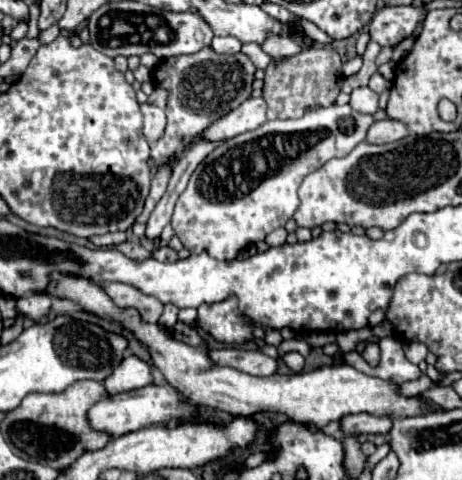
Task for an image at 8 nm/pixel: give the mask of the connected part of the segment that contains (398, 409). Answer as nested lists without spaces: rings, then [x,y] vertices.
[[[53,274],[53,282],[47,294],[73,300],[81,304],[85,310],[89,310],[91,314],[109,316],[111,320],[123,324],[149,348],[155,368],[165,376],[165,380],[171,386],[177,386],[181,394],[193,398],[193,402],[197,404],[211,406],[211,408],[229,412],[233,416],[251,416],[259,412],[281,412],[299,424],[325,426],[333,420],[339,420],[345,414],[359,414],[359,412],[367,412],[373,416],[389,416],[389,418],[429,414],[429,404],[421,396],[403,396],[399,384],[391,380],[381,380],[381,378],[361,374],[355,368],[345,366],[345,364],[319,368],[313,372],[291,374],[291,376],[271,374],[267,378],[251,376],[235,368],[215,366],[207,358],[205,352],[197,352],[189,344],[175,340],[173,336],[167,336],[167,332],[159,324],[141,322],[141,318],[137,318],[137,310],[121,310],[113,306],[105,290],[87,278]]]

